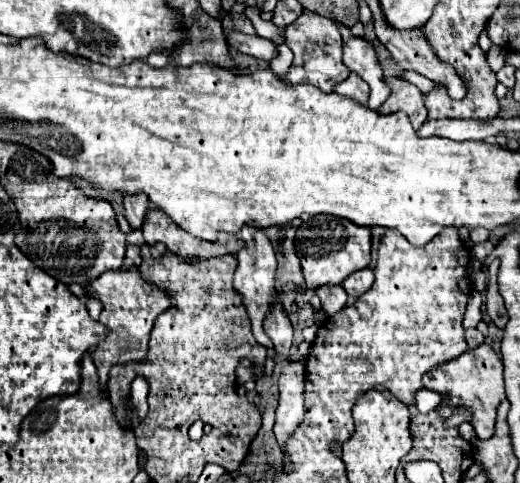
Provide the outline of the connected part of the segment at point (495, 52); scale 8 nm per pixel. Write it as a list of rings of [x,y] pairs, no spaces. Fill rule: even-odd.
[[[492,44],[490,50],[486,54],[487,61],[494,73],[498,72],[504,65],[504,57],[502,55],[502,48]]]

